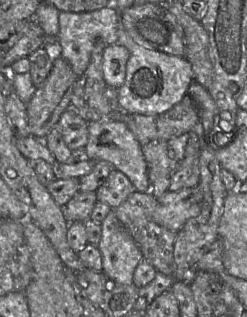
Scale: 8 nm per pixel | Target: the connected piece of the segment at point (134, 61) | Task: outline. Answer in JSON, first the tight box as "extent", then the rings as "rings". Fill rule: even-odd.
{"extent":[117,16,193,115],"rings":[[[119,16],[119,28],[117,31],[117,44],[128,49],[130,57],[126,64],[125,81],[118,89],[117,98],[119,109],[129,114],[156,115],[170,110],[187,95],[188,87],[193,81],[193,70],[185,57],[169,55],[156,50],[147,49],[137,44],[127,33],[121,24]]]}

